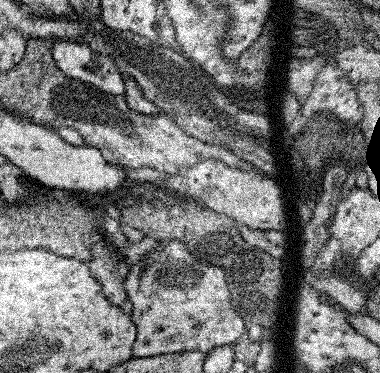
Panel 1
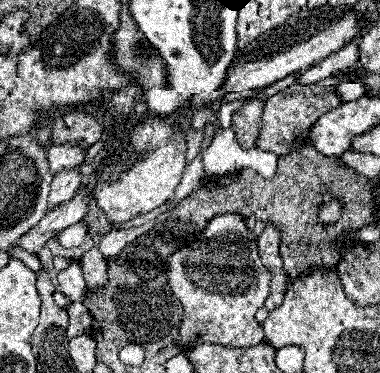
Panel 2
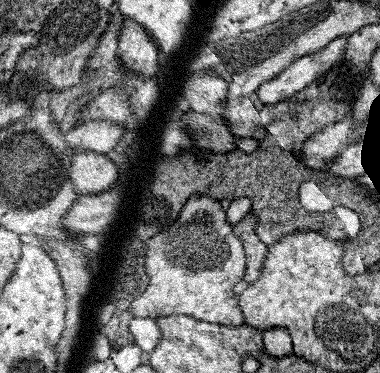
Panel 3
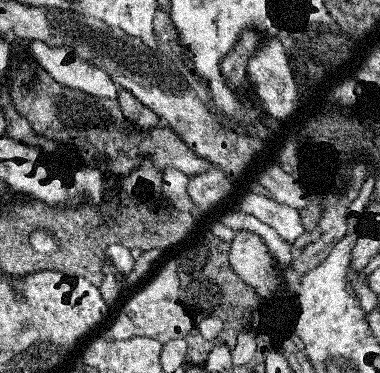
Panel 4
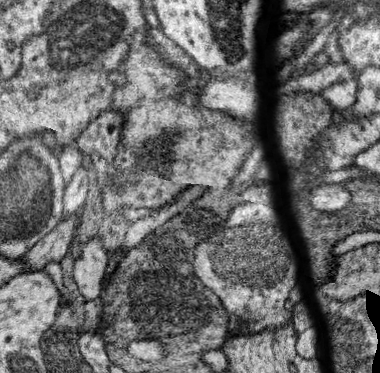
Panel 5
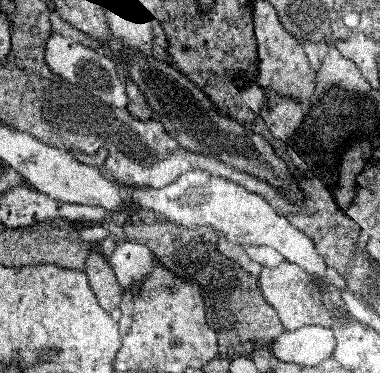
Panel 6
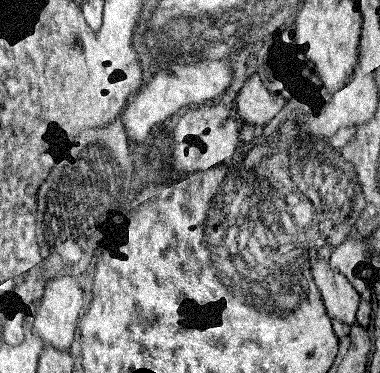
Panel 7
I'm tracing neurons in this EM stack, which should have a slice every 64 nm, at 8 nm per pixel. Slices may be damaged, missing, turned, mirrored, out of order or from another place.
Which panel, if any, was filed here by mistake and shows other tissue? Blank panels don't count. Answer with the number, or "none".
7

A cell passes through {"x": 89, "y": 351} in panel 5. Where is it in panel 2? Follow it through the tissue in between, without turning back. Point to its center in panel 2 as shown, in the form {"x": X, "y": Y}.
{"x": 82, "y": 351}

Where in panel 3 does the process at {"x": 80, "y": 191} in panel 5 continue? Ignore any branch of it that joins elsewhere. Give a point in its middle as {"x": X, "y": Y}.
{"x": 92, "y": 170}

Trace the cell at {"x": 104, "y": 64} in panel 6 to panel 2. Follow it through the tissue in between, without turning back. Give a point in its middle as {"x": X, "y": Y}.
{"x": 341, "y": 61}

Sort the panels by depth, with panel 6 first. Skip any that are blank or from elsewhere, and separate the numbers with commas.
6, 1, 4, 3, 2, 5

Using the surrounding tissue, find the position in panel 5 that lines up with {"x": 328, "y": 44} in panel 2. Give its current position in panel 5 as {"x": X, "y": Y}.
{"x": 290, "y": 50}

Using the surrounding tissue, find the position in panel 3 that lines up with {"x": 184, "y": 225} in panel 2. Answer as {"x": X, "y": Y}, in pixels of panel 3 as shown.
{"x": 159, "y": 203}

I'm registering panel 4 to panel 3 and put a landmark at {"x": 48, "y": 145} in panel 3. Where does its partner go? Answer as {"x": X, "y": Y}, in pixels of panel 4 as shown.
{"x": 315, "y": 129}

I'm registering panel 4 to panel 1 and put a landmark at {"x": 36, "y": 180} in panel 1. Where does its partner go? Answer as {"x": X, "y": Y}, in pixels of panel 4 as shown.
{"x": 37, "y": 208}

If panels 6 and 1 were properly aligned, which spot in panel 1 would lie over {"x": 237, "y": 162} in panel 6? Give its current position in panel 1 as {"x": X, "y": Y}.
{"x": 250, "y": 152}

